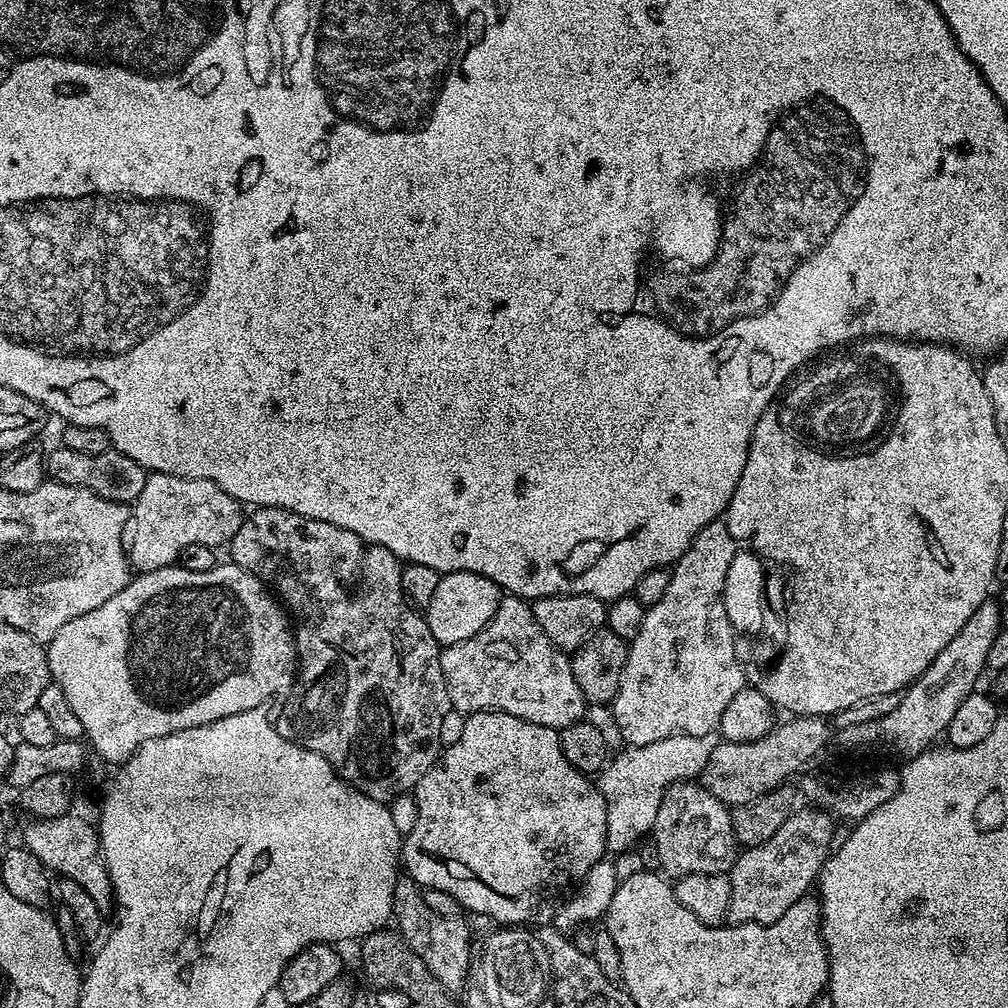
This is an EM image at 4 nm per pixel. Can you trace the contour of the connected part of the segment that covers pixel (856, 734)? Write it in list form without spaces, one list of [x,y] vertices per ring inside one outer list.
[[[989,598],[966,618],[966,626],[950,638],[950,642],[930,662],[930,666],[912,684],[904,689],[900,697],[898,710],[886,714],[881,720],[871,720],[858,726],[846,726],[835,733],[837,740],[844,748],[868,748],[871,744],[881,744],[889,748],[896,756],[911,758],[927,752],[936,740],[945,735],[950,726],[950,718],[964,699],[974,691],[980,680],[980,675],[986,672],[990,646],[994,646],[994,638],[1002,631],[1000,624],[1001,605],[995,599]]]

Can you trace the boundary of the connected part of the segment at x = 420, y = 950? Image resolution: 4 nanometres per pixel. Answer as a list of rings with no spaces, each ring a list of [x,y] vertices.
[[[402,876],[397,879],[395,886],[394,922],[397,931],[407,942],[412,950],[418,954],[418,958],[434,974],[434,978],[444,991],[449,994],[456,994],[456,991],[468,980],[468,963],[473,963],[474,952],[468,943],[472,936],[468,933],[468,928],[463,924],[463,919],[455,916],[443,916],[434,914],[430,906],[425,905],[423,893],[413,878]]]

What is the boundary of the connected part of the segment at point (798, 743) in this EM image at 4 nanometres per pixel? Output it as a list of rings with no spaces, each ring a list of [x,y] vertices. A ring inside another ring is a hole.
[[[788,718],[785,724],[777,723],[772,731],[767,732],[762,738],[754,742],[745,744],[734,744],[731,742],[721,742],[710,754],[710,762],[706,762],[702,773],[702,783],[714,798],[718,798],[722,803],[729,806],[754,802],[754,798],[762,798],[770,790],[779,788],[780,785],[789,783],[793,778],[792,775],[799,770],[803,764],[808,764],[824,748],[824,743],[830,740],[828,728],[823,719],[820,718]]]

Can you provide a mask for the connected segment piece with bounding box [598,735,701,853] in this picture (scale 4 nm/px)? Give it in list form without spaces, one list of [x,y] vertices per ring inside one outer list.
[[[671,736],[659,744],[637,748],[628,746],[609,759],[598,780],[600,793],[606,802],[606,838],[613,853],[626,852],[640,835],[651,833],[658,806],[664,796],[648,796],[648,772],[672,772],[672,764],[680,764],[680,772],[689,772],[693,778],[701,772],[696,769],[696,736]]]

